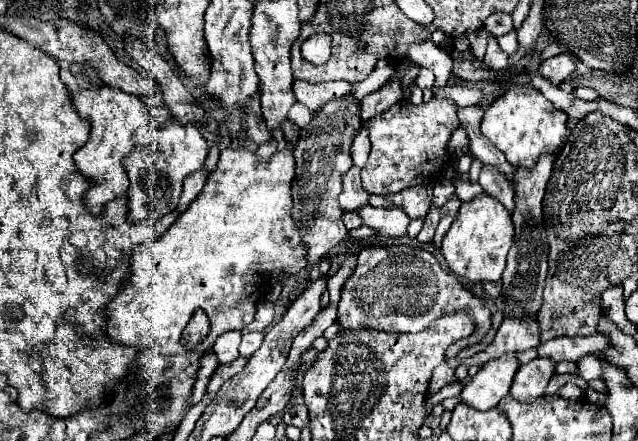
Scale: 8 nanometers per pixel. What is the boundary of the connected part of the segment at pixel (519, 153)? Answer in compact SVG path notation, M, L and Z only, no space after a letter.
M513 85L509 87L503 97L493 101L481 119L483 135L507 157L507 161L515 167L533 167L537 157L543 149L557 149L563 145L567 137L567 113L553 107L551 101L543 97L531 85Z

